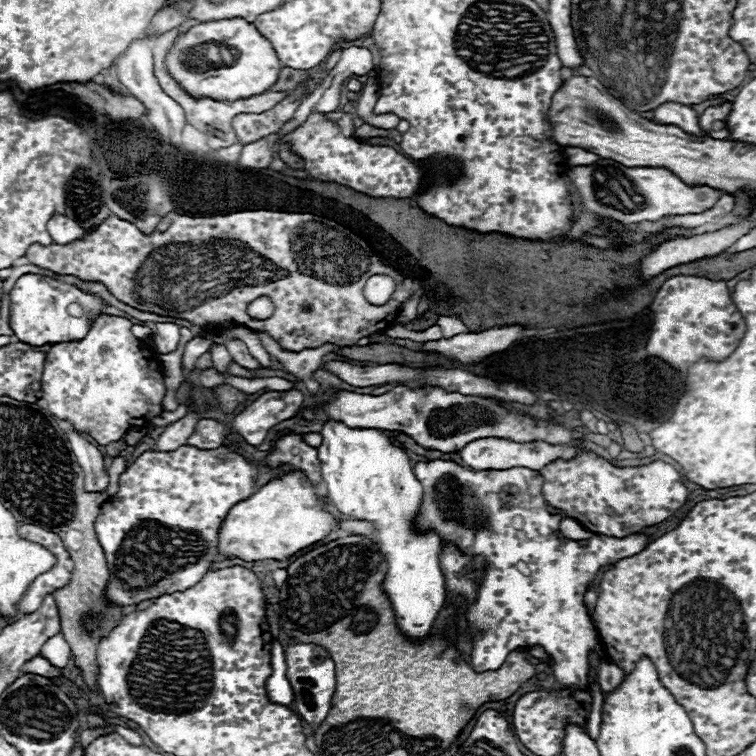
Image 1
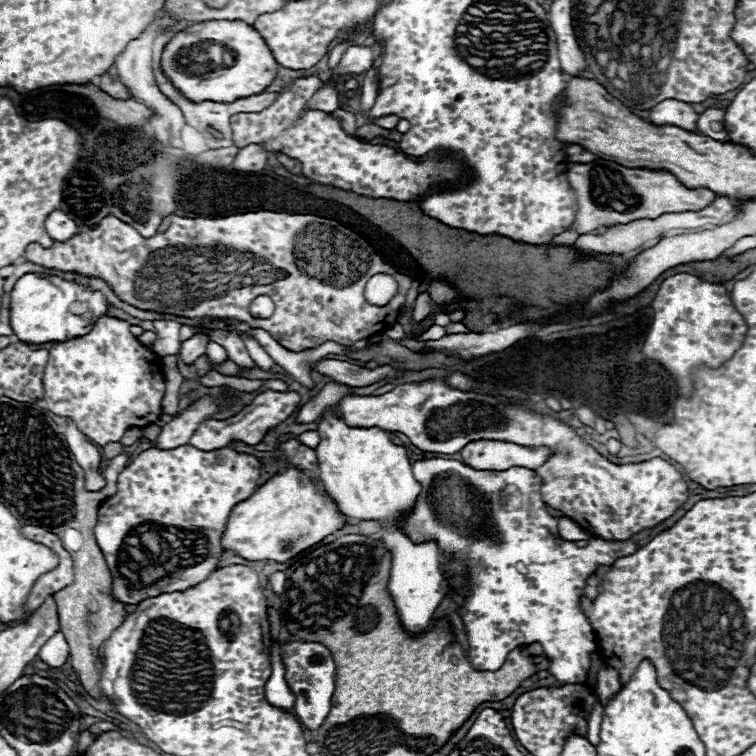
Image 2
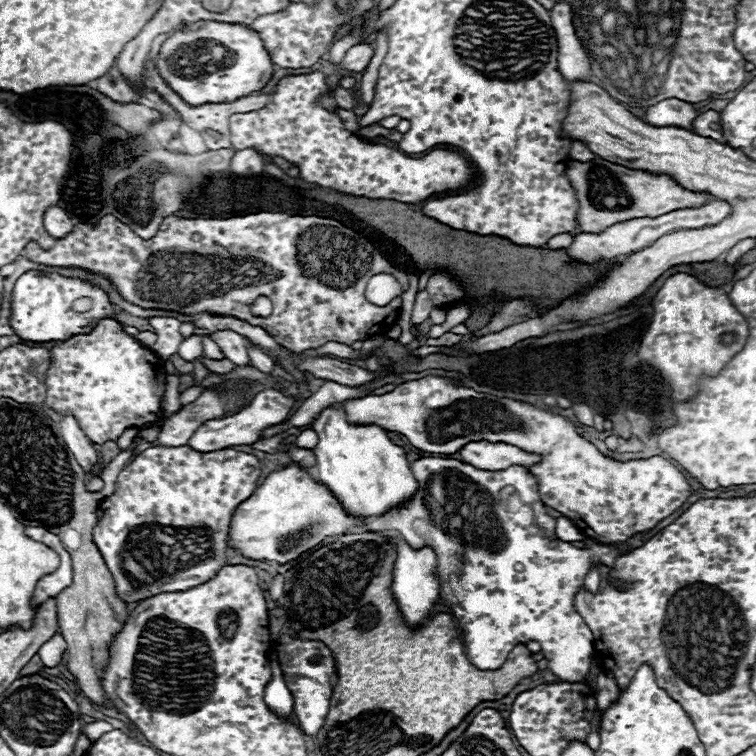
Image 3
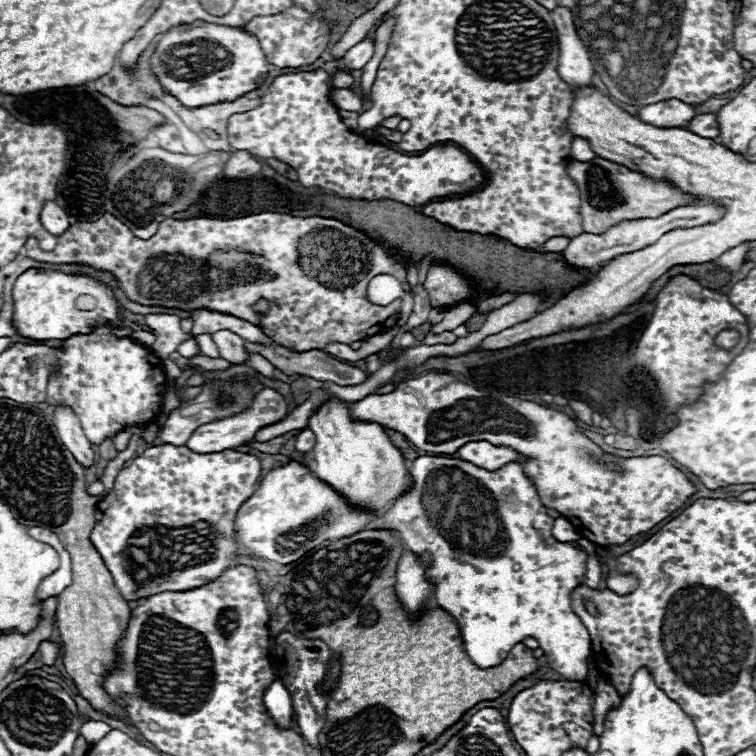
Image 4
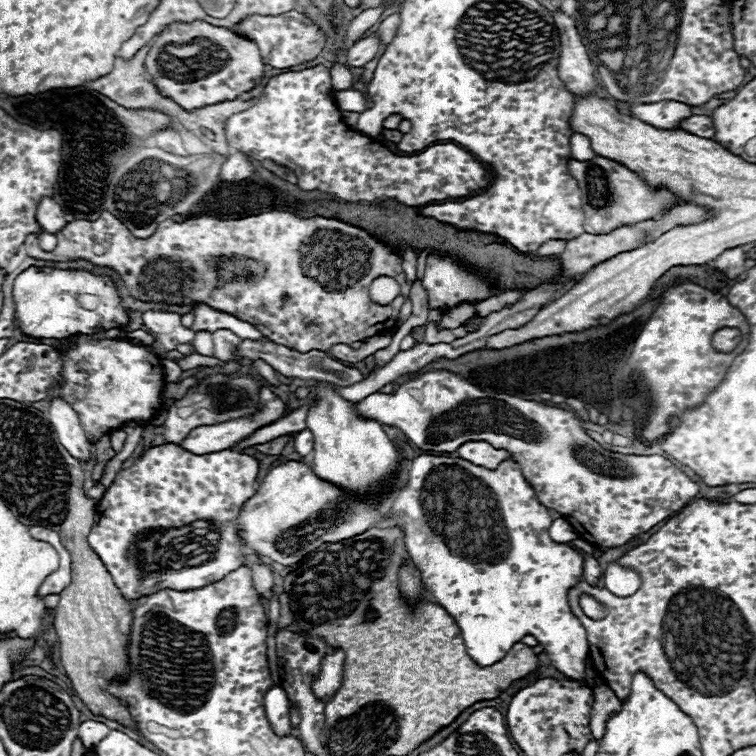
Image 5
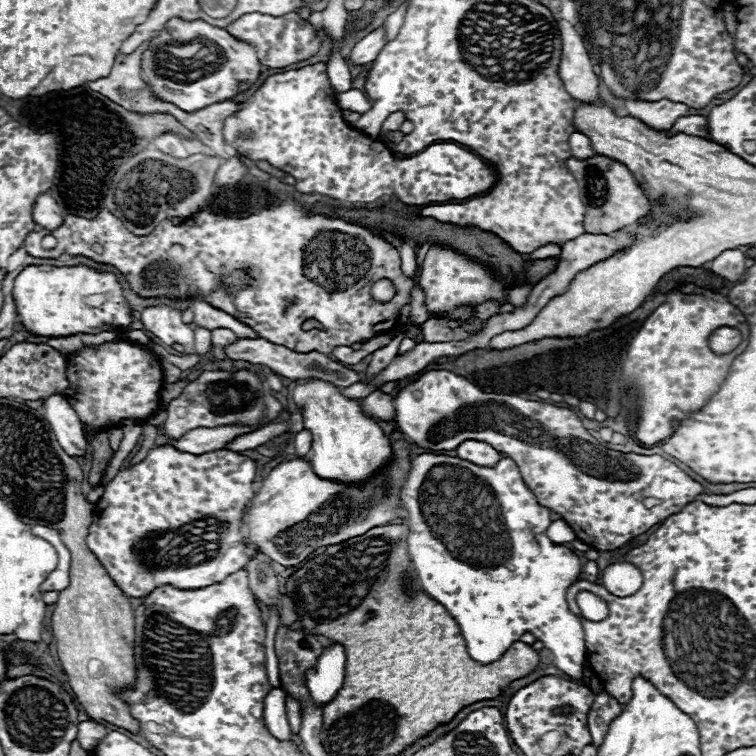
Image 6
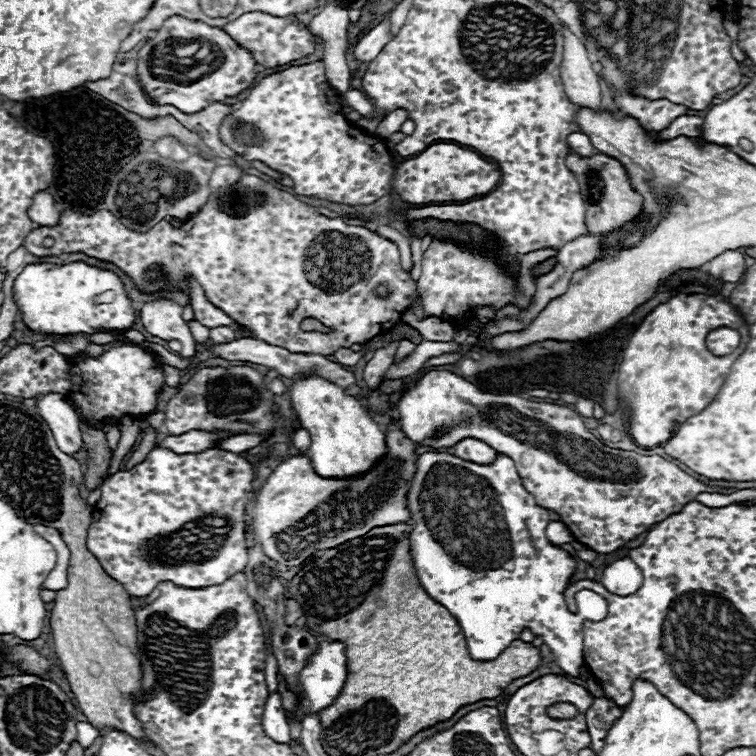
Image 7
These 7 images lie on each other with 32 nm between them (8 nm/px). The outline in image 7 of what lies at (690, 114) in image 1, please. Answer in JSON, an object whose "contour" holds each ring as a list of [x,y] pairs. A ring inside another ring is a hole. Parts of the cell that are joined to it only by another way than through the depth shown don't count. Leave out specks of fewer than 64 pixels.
{"contour":[[[614,94],[616,106],[630,118],[636,118],[642,128],[648,132],[658,132],[666,128],[672,120],[686,114],[688,108],[682,104],[672,104],[668,100],[648,100],[634,94]]]}

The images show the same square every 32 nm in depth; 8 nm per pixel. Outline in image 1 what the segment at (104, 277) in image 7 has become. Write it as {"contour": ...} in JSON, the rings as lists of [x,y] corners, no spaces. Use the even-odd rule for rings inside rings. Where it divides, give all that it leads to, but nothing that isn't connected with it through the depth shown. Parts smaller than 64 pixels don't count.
{"contour":[[[24,274],[16,280],[12,292],[10,292],[10,328],[18,336],[18,340],[34,346],[42,344],[58,344],[58,342],[70,342],[80,340],[88,334],[90,326],[94,324],[94,318],[98,318],[104,310],[104,300],[96,294],[84,292],[74,284],[60,282],[56,278],[42,278],[38,274]],[[78,302],[86,308],[86,314],[80,318],[74,318],[66,312],[68,304]]]}

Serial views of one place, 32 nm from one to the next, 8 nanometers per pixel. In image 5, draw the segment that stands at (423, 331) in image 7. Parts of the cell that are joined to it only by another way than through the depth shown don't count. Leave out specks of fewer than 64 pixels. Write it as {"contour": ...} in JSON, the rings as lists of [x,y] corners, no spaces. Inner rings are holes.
{"contour":[[[428,322],[426,324],[426,331],[424,342],[427,344],[438,344],[438,342],[452,342],[452,330],[444,328],[438,330],[438,322]]]}

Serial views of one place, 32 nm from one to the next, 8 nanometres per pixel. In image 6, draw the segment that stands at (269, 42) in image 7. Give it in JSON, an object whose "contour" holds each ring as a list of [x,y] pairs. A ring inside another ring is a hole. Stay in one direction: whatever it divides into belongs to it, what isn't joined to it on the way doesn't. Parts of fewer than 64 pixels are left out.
{"contour":[[[258,12],[244,14],[242,18],[232,22],[230,26],[226,26],[226,30],[236,40],[254,46],[260,64],[264,64],[268,68],[284,68],[288,64],[306,60],[318,52],[320,42],[322,42],[320,34],[316,34],[314,28],[294,12],[290,12],[288,16],[268,16],[268,14],[258,14]]]}

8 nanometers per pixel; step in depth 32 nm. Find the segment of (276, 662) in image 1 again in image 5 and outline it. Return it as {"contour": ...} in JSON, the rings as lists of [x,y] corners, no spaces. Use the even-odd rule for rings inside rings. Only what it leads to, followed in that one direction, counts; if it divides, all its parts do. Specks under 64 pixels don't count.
{"contour":[[[280,684],[272,686],[264,696],[264,712],[276,736],[288,736],[292,732],[288,718],[288,704],[290,704],[288,694]]]}

